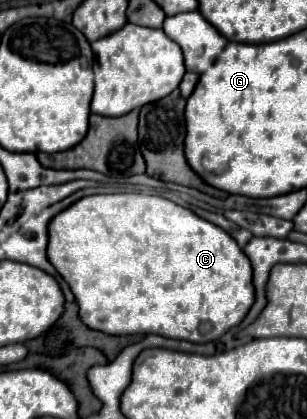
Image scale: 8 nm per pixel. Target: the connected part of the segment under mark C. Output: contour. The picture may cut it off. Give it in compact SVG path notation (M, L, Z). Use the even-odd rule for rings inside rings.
M98 194L98 196L86 196L86 198L78 200L78 202L74 202L74 204L72 204L70 208L66 208L64 212L60 212L60 214L56 216L56 220L50 222L48 236L50 236L50 240L48 240L48 260L50 260L52 266L58 270L58 274L68 282L68 286L72 288L72 292L74 292L74 288L76 288L76 300L78 300L78 306L80 306L80 318L84 320L86 326L90 326L90 328L94 328L94 330L100 330L100 332L106 332L106 334L160 334L160 336L166 336L166 338L190 340L190 342L204 344L204 342L212 342L212 340L220 338L220 336L226 334L230 328L238 326L238 324L246 318L246 314L250 312L252 300L256 300L256 292L252 292L252 266L248 264L248 256L244 256L244 252L242 252L242 248L236 244L236 240L234 240L232 236L228 236L222 228L218 228L216 224L198 218L192 210L186 210L186 208L182 208L182 206L178 206L178 204L174 204L174 202L170 202L170 200L166 200L166 198L160 198L160 196L146 196L146 194Z

